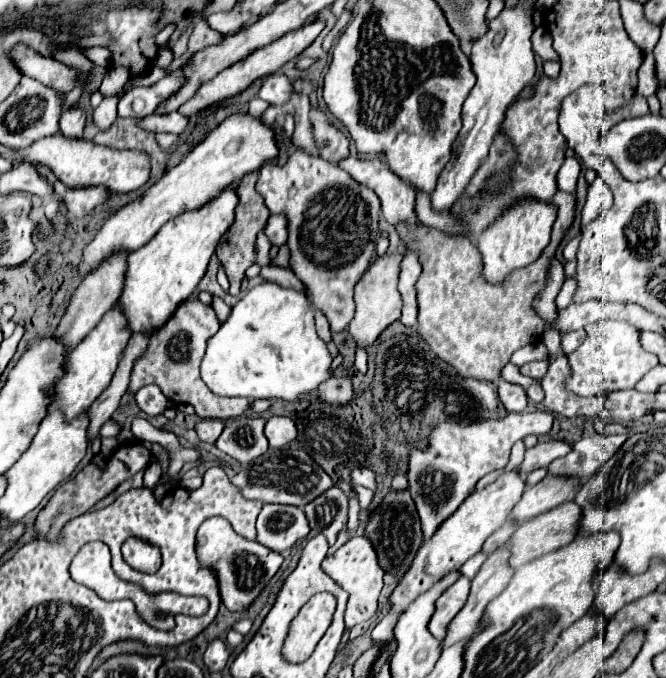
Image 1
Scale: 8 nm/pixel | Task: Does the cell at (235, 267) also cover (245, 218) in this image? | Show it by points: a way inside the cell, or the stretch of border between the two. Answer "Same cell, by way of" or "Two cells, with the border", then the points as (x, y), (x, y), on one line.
Same cell, by way of (241, 243)

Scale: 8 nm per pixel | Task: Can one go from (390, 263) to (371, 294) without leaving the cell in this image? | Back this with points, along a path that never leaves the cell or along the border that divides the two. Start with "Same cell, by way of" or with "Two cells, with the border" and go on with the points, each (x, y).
Same cell, by way of (379, 279)

